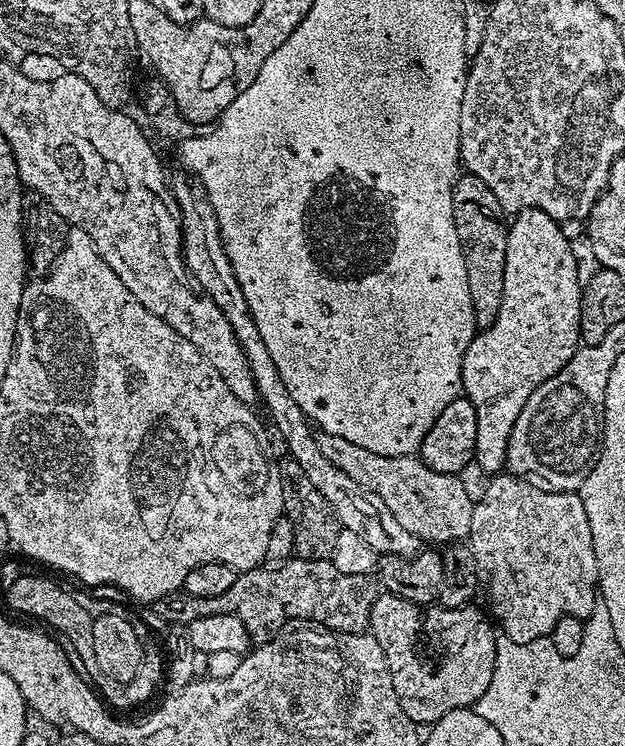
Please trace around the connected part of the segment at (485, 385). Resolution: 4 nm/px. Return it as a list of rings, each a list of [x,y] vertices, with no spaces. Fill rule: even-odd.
[[[523,208],[511,217],[508,224],[508,237],[506,238],[506,282],[502,294],[502,306],[492,320],[492,324],[488,328],[477,331],[476,335],[473,336],[470,346],[466,346],[466,354],[462,358],[462,382],[464,383],[462,392],[474,406],[478,418],[478,438],[476,439],[474,464],[475,467],[478,466],[482,471],[488,472],[487,474],[499,473],[505,467],[508,459],[510,434],[514,430],[514,422],[518,422],[518,414],[522,414],[522,406],[526,406],[526,398],[530,398],[530,394],[534,394],[534,390],[538,390],[538,386],[542,386],[542,382],[546,382],[546,378],[554,378],[554,374],[558,374],[558,370],[562,370],[562,366],[566,366],[566,362],[570,362],[570,358],[582,343],[580,338],[582,275],[580,276],[579,270],[576,269],[576,256],[572,253],[572,248],[574,248],[573,241],[568,240],[562,234],[560,221],[550,218],[550,214],[546,214],[537,208]]]

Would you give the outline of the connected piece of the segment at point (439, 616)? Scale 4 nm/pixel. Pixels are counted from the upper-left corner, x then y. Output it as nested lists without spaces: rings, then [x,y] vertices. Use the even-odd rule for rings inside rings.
[[[377,595],[370,610],[368,628],[378,646],[382,646],[382,654],[386,658],[394,682],[394,690],[402,702],[402,710],[406,710],[406,718],[410,718],[418,726],[431,726],[446,714],[450,714],[450,710],[472,708],[476,700],[486,694],[486,686],[490,686],[490,678],[494,674],[498,632],[493,621],[485,616],[476,606],[421,606],[397,596]]]

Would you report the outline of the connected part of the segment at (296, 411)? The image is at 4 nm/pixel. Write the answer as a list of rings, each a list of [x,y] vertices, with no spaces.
[[[191,179],[188,180],[171,181],[170,184],[170,192],[174,197],[174,204],[176,200],[175,207],[178,209],[181,253],[184,263],[197,287],[214,301],[226,316],[226,320],[230,322],[235,337],[238,338],[238,342],[246,354],[247,364],[250,366],[252,377],[255,380],[257,395],[261,403],[264,402],[268,408],[271,420],[281,438],[286,442],[289,457],[298,462],[302,470],[309,475],[310,482],[321,492],[322,498],[326,498],[326,502],[330,502],[330,506],[334,506],[334,514],[338,514],[341,528],[354,530],[354,534],[359,534],[377,554],[416,555],[421,551],[422,541],[414,534],[410,534],[410,530],[402,527],[402,522],[398,522],[398,518],[394,518],[394,514],[390,512],[390,506],[386,506],[386,502],[382,502],[382,498],[378,498],[376,492],[366,490],[358,482],[354,482],[354,478],[350,478],[350,474],[338,470],[338,466],[334,466],[334,462],[330,462],[330,458],[326,458],[326,454],[322,454],[311,423],[301,407],[291,397],[289,390],[286,389],[286,384],[282,382],[278,368],[270,357],[266,342],[262,340],[253,315],[250,314],[250,308],[246,305],[245,295],[238,286],[237,275],[234,274],[229,255],[226,254],[224,243],[221,240],[217,215],[214,214],[208,197],[197,191]]]

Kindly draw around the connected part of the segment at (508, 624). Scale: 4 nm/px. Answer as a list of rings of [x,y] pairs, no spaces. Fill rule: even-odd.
[[[496,474],[489,480],[492,481],[488,489],[473,503],[468,540],[499,631],[514,642],[525,644],[551,637],[556,623],[567,616],[587,620],[598,602],[600,579],[598,562],[594,558],[594,538],[579,495],[576,492],[545,490],[512,474]]]

